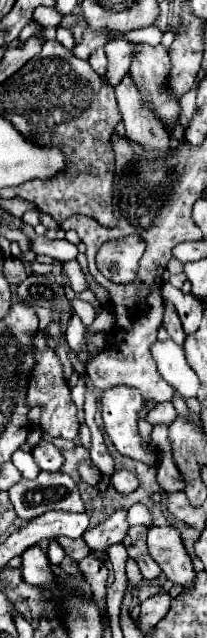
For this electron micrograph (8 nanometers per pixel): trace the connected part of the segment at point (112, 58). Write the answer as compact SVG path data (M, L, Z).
M114 39L114 41L108 41L104 45L104 51L106 51L106 57L108 57L106 83L116 87L130 69L130 57L134 53L134 47L126 39Z

